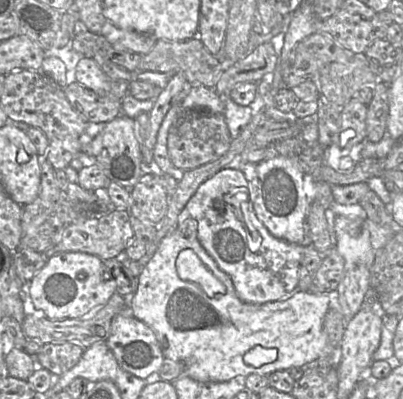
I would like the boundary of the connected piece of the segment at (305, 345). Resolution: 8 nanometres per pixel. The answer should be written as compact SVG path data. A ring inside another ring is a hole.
M192 218L178 223L176 229L163 237L137 280L132 298L133 317L153 330L164 358L182 362L184 373L196 381L225 382L238 376L270 375L278 370L299 368L316 360L325 346L323 319L329 309L329 293L296 290L278 301L263 304L242 301L229 275L219 269L199 243Z

